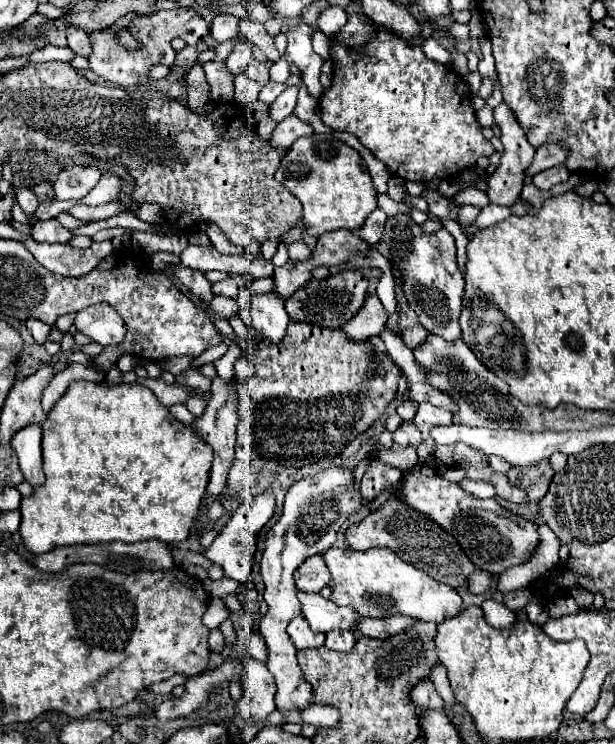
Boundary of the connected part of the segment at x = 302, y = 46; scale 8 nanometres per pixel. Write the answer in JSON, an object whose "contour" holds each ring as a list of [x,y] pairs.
{"contour":[[[298,24],[294,30],[286,32],[288,38],[288,58],[294,62],[300,70],[300,76],[304,84],[308,86],[308,94],[312,98],[320,98],[324,92],[324,86],[320,84],[320,74],[322,74],[322,64],[324,60],[312,50],[312,32],[314,28],[308,24]]]}

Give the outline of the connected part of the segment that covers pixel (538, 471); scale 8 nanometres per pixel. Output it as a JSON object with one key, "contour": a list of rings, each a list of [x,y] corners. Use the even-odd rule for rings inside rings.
{"contour":[[[548,460],[536,466],[524,466],[524,468],[512,466],[508,470],[508,482],[522,488],[528,494],[530,502],[540,502],[540,498],[544,498],[552,482],[552,476],[554,476],[554,470]]]}

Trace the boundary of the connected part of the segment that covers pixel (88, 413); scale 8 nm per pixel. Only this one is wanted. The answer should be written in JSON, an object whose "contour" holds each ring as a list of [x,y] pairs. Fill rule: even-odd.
{"contour":[[[86,380],[74,382],[68,388],[68,394],[64,394],[64,398],[60,398],[60,402],[56,402],[56,406],[52,406],[48,418],[42,424],[42,454],[44,454],[44,474],[46,474],[46,482],[44,486],[36,486],[34,494],[22,500],[20,506],[20,514],[22,514],[22,524],[20,524],[20,536],[26,544],[26,548],[32,554],[46,554],[58,546],[74,546],[74,544],[98,544],[98,542],[126,542],[126,544],[134,544],[134,542],[142,542],[142,540],[160,540],[164,544],[178,544],[182,540],[188,538],[190,534],[190,526],[194,524],[194,518],[198,514],[200,502],[204,498],[206,492],[206,484],[210,478],[210,466],[212,466],[212,448],[200,438],[196,436],[194,428],[188,424],[182,424],[178,420],[174,420],[168,412],[168,408],[160,406],[156,402],[156,396],[144,388],[142,384],[134,382],[134,384],[120,384],[120,386],[106,386],[106,384],[92,384]]]}

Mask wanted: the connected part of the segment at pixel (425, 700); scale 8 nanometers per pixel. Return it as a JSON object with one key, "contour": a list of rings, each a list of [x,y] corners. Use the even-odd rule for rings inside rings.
{"contour":[[[432,680],[428,682],[420,682],[420,686],[416,686],[416,690],[412,690],[410,694],[414,706],[416,706],[416,718],[420,720],[420,714],[426,710],[442,710],[444,702],[438,696],[438,692],[434,690]]]}

